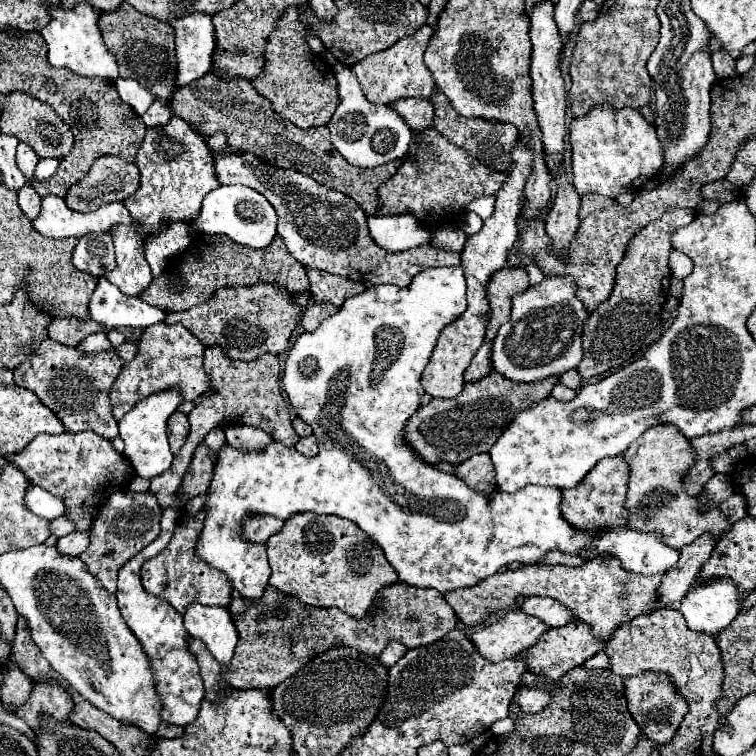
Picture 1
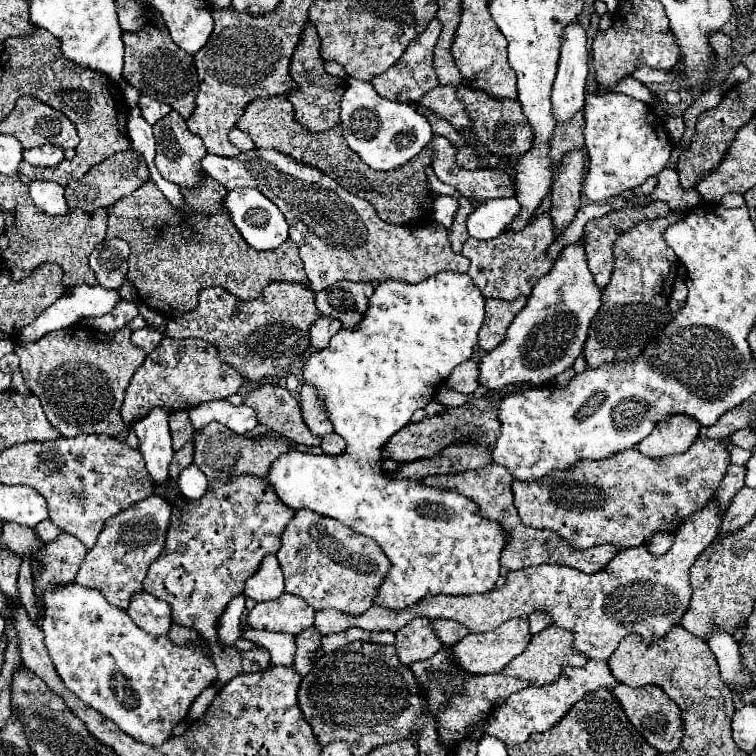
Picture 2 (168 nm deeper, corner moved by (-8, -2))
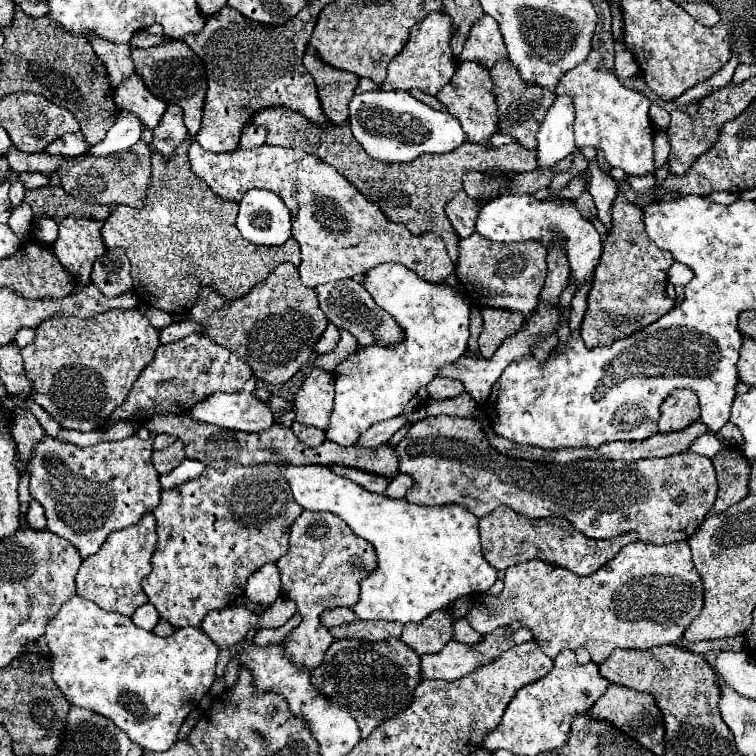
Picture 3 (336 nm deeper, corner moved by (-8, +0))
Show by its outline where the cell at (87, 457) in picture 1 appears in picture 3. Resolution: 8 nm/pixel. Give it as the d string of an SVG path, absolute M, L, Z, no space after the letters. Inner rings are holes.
M44 435L44 439L36 443L26 461L22 461L16 455L16 469L20 475L22 473L30 475L30 495L44 507L48 519L48 531L70 541L82 553L82 559L96 553L112 531L134 525L146 511L154 509L160 503L162 487L158 483L160 475L152 465L152 439L142 441L136 435L124 441L96 443L84 449Z

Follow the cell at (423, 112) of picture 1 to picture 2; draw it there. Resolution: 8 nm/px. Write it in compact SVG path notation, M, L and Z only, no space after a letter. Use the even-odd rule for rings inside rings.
M438 85L436 89L428 91L428 95L420 99L420 103L430 111L440 113L440 117L448 119L448 123L452 123L458 131L464 131L472 125L472 119L464 109L456 91L458 91L458 85Z

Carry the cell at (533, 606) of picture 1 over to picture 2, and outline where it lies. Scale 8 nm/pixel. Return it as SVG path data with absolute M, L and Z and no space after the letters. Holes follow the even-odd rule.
M540 611L532 613L532 615L528 617L528 623L530 623L530 633L532 633L532 635L536 635L536 633L540 633L542 629L548 629L548 627L550 627L548 615L544 615L544 613L540 613Z

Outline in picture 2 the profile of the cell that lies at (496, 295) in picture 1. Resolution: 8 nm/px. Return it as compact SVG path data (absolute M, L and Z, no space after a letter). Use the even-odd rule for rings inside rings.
M486 299L486 319L478 335L478 347L482 351L492 351L498 347L498 343L504 341L506 329L512 323L512 319L524 309L526 299L514 299L514 301L500 301L500 299Z

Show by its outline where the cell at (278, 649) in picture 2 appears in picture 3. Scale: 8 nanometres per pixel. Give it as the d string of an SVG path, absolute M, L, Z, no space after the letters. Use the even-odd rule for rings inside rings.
M74 595L60 607L60 613L46 625L44 637L52 659L52 679L68 701L108 717L134 743L148 751L168 751L174 745L182 721L194 707L198 707L216 679L214 669L220 649L212 645L212 639L202 629L182 627L164 639L152 631L136 627L130 617L108 613L80 595Z

